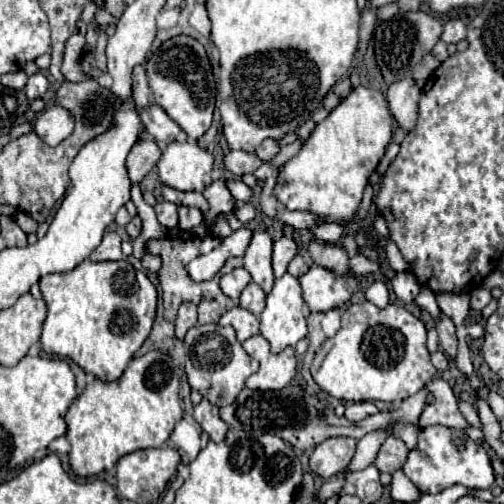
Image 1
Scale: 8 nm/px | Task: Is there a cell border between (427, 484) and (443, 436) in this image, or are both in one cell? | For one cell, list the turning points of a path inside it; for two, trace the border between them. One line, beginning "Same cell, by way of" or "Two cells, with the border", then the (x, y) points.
Same cell, by way of (442, 470), (438, 460)

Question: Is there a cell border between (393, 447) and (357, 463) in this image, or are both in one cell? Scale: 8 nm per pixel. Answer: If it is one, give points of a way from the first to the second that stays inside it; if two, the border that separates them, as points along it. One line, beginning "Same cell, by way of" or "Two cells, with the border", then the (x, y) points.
Two cells, with the border (374, 464), (374, 461), (376, 460), (376, 455), (378, 454), (380, 447), (384, 444), (384, 441), (386, 440), (386, 437), (388, 437), (389, 434)

